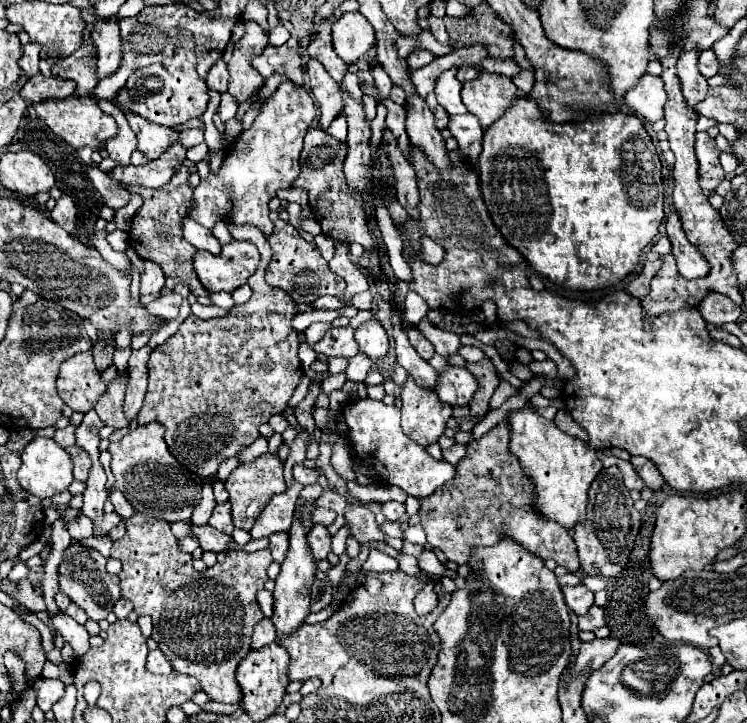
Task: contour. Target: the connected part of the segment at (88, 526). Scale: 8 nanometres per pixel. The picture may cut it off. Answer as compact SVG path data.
M84 514L76 516L70 524L68 524L68 532L74 540L82 540L82 538L90 538L92 536L92 520Z

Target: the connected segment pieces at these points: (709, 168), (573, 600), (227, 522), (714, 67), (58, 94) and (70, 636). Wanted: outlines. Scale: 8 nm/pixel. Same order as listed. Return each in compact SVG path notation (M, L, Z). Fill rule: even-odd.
M696 132L696 160L698 160L698 180L704 194L712 194L714 188L724 180L724 170L720 166L720 150L706 132Z
M582 582L578 586L562 586L562 594L568 608L578 616L586 614L588 608L594 604L594 594Z
M218 504L210 516L210 526L214 526L216 530L232 536L232 530L234 530L234 524L232 524L232 518L230 518L230 504Z
M704 50L700 52L700 60L698 60L698 68L702 72L704 78L710 78L710 76L716 76L720 72L720 64L716 60L716 54L712 50Z
M36 74L28 78L28 82L22 86L20 96L28 104L44 102L44 100L64 100L74 94L74 82L72 80L60 80L60 78L46 78L42 74Z
M58 614L58 616L50 616L50 622L56 626L56 630L64 636L64 640L72 646L74 656L80 658L88 652L90 644L88 644L88 632L84 626L80 626L76 620L72 620L66 614Z

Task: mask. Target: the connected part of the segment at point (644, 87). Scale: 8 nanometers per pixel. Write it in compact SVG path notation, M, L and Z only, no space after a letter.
M644 74L638 86L626 92L624 102L632 108L632 112L648 122L656 122L664 118L664 104L666 104L666 92L664 84L658 76Z

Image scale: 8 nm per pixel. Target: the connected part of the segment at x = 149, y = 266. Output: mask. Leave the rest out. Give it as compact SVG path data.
M144 262L142 278L140 278L140 294L156 294L164 288L164 274L158 264Z

